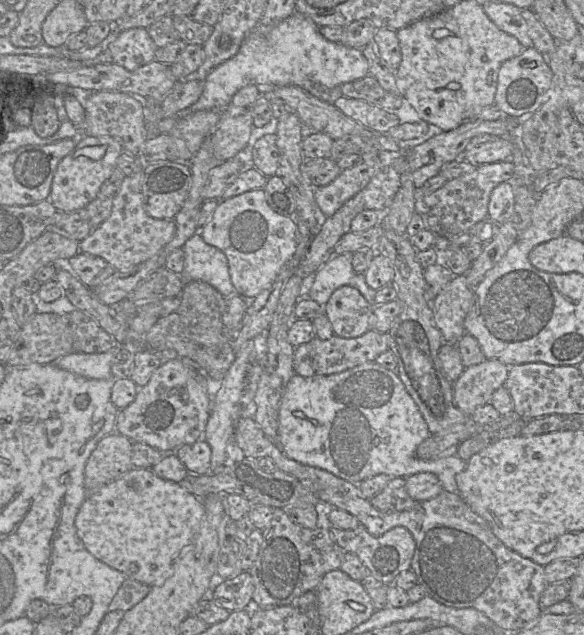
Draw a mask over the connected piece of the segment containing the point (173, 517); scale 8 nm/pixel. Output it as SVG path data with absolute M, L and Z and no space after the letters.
M132 468L87 493L75 517L76 533L94 557L153 587L194 540L205 514L203 498L157 476L151 468Z

